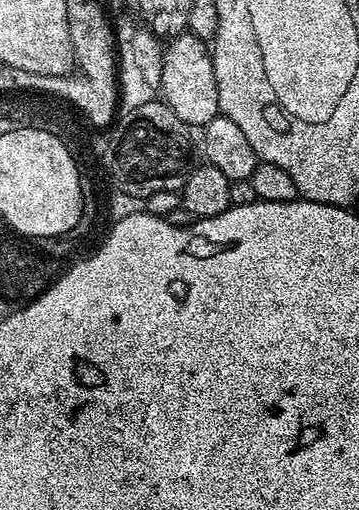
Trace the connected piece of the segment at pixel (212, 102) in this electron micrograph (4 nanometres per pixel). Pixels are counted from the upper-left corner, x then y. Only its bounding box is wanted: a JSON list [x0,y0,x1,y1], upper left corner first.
[160,30,220,130]

